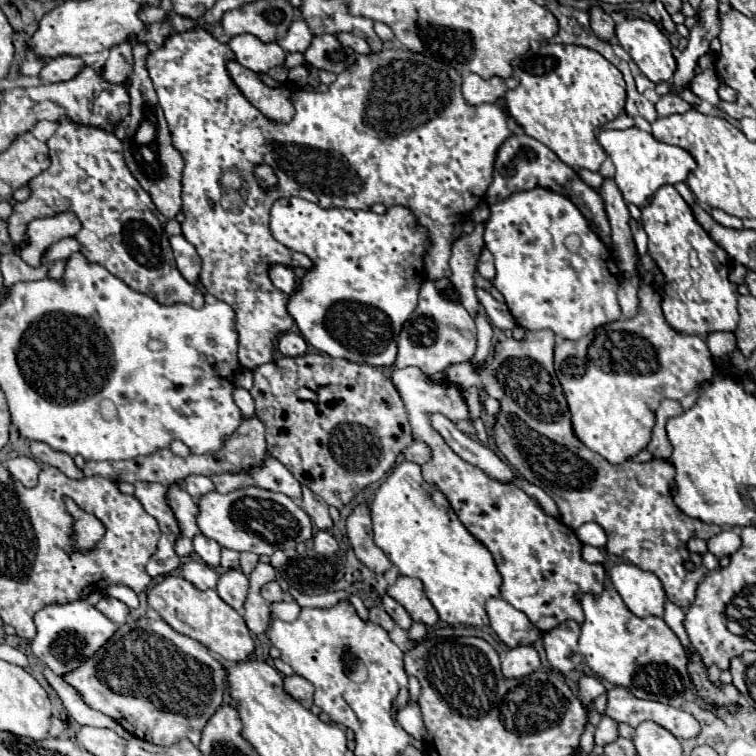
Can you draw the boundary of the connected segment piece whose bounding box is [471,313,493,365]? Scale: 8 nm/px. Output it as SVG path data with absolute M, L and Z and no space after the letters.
M483 313L475 315L475 325L477 325L477 353L471 361L473 361L473 365L479 365L491 353L491 335L493 335L493 331L491 331L491 325L489 325L489 321Z

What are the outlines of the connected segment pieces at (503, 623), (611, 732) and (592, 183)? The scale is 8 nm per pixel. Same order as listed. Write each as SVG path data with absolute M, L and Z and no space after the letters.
M489 599L487 615L491 619L491 629L501 637L501 641L509 647L517 645L533 645L539 641L541 631L529 621L529 617L509 605L505 599Z
M605 713L601 715L601 723L595 729L595 745L607 745L613 743L619 737L617 733L617 723L613 719L609 719Z
M579 169L577 171L577 175L589 185L589 187L593 187L593 189L597 189L601 183L603 183L603 177L599 175L599 173L593 173L593 171L585 171L585 169Z

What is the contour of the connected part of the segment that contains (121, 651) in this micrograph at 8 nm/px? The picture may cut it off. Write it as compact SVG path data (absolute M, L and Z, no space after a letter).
M141 619L137 623L127 621L121 625L113 639L109 639L93 659L87 659L77 671L73 671L73 675L65 675L65 681L73 685L93 709L113 717L121 727L143 741L173 745L187 737L193 745L199 745L203 727L223 703L227 691L227 669L223 661L199 641L177 633L163 619Z

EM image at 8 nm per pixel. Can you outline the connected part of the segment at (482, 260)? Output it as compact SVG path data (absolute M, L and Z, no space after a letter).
M483 247L481 249L481 257L479 257L479 261L477 261L477 271L481 273L481 277L485 277L485 279L493 279L493 275L495 275L495 267L493 267L493 255L487 251L487 247Z

